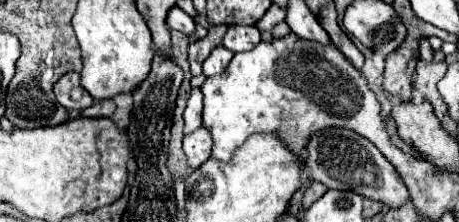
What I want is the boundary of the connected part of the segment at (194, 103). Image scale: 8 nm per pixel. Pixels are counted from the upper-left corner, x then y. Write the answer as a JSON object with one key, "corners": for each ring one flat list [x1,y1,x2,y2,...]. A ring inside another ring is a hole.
{"corners":[[193,88,191,96,189,96,189,102,187,102,187,108,185,108,185,130,183,134,193,134,195,130,199,130,201,126,201,110,203,110,203,94,199,88]]}

